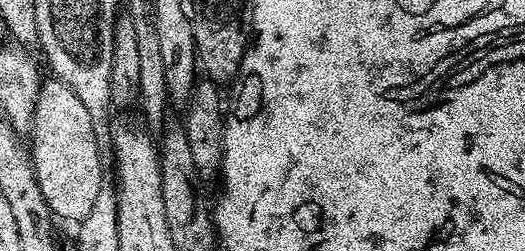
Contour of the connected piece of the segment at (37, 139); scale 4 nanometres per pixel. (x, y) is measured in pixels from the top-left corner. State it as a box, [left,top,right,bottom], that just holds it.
[28,80,104,224]

